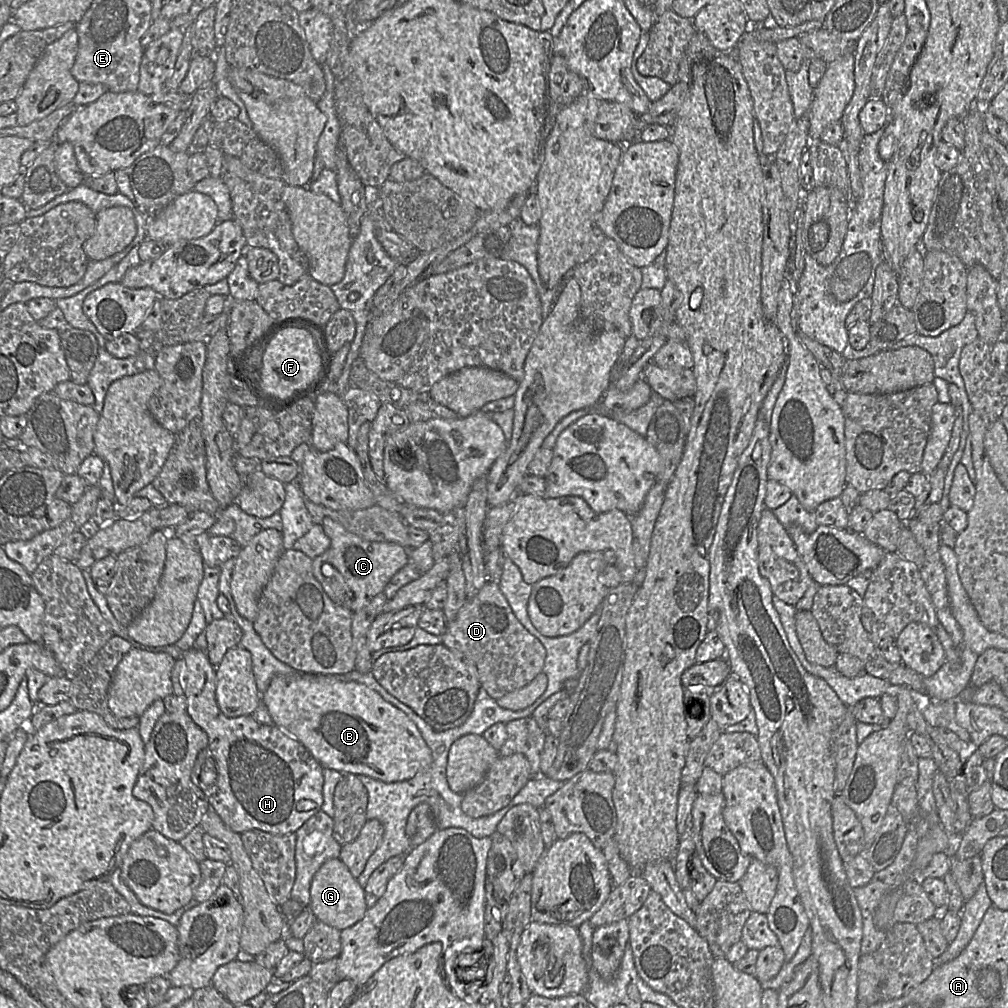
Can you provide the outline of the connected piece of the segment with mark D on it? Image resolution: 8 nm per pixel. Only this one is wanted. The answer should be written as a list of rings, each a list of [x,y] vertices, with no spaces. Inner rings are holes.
[[[488,580],[472,598],[467,598],[456,618],[447,623],[443,644],[472,660],[481,688],[493,699],[528,685],[542,671],[546,649],[517,619],[499,583]]]

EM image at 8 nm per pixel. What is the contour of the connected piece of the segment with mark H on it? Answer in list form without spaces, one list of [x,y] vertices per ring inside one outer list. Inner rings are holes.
[[[190,648],[183,652],[187,664],[186,712],[202,730],[207,733],[208,745],[199,752],[192,769],[192,782],[207,797],[210,808],[221,817],[234,832],[242,834],[250,830],[260,830],[274,835],[295,833],[310,817],[316,814],[323,804],[323,767],[311,753],[294,737],[275,725],[257,722],[252,715],[229,718],[225,716],[216,701],[216,667],[211,664],[206,652]],[[212,756],[216,768],[216,781],[209,787],[200,780],[203,758]],[[310,800],[314,807],[300,812],[296,809],[299,801]]]

